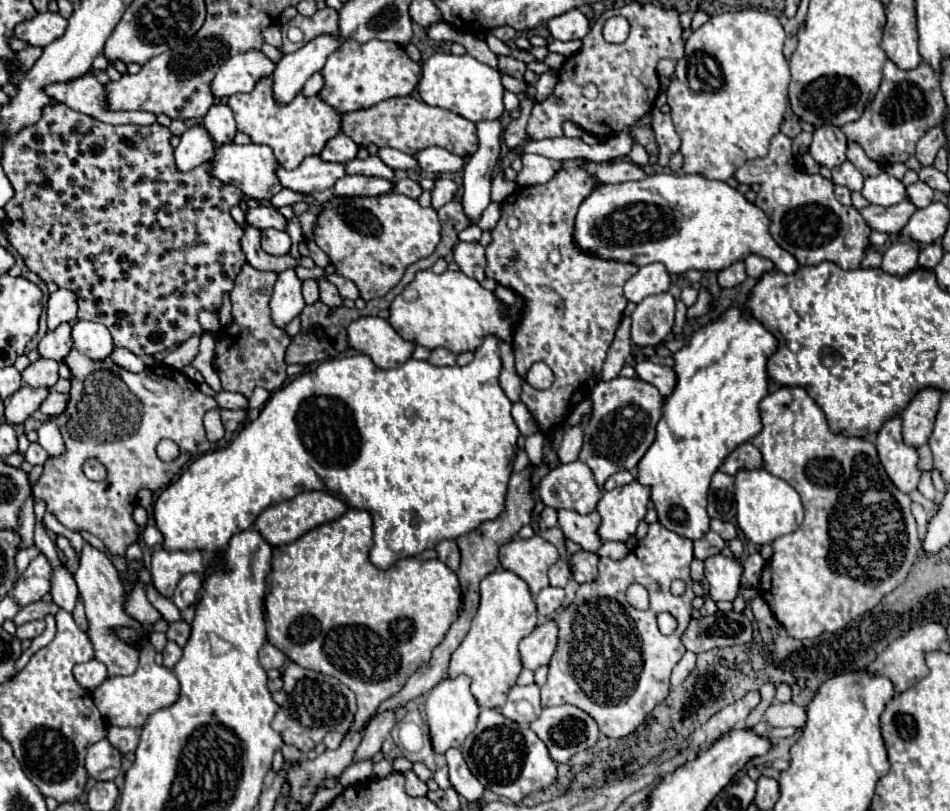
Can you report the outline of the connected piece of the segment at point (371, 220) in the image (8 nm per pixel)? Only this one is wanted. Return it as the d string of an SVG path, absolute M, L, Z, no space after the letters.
M402 194L374 198L330 198L318 214L316 244L328 254L336 272L352 280L368 302L388 294L404 270L420 258L428 258L440 242L440 222L434 208L420 206Z

